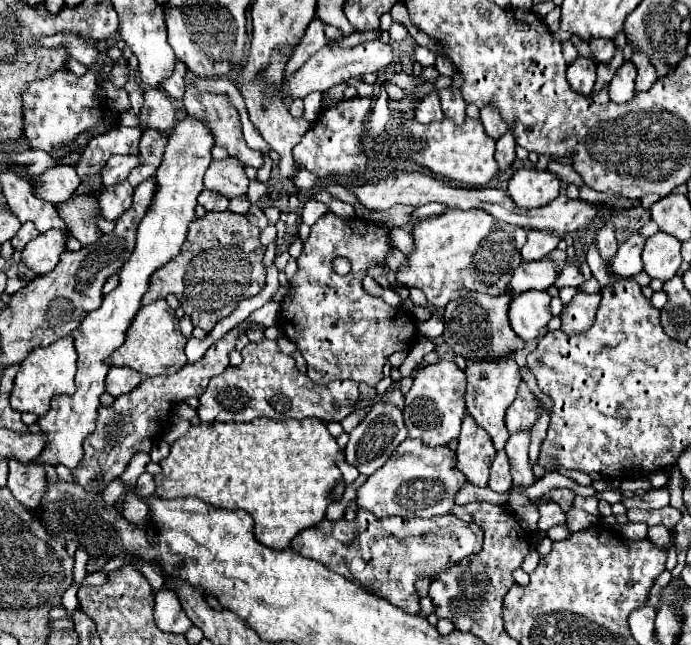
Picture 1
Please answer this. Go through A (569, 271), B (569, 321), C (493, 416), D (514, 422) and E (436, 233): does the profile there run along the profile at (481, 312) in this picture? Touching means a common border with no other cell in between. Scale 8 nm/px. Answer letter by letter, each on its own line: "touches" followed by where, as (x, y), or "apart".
A: apart
B: apart
C: touches (491, 359)
D: apart
E: touches (475, 290)

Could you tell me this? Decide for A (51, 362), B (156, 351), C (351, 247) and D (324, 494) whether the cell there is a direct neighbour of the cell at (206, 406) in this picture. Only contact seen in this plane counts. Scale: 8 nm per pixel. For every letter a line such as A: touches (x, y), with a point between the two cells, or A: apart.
A: apart
B: apart
C: touches (331, 381)
D: touches (265, 417)

